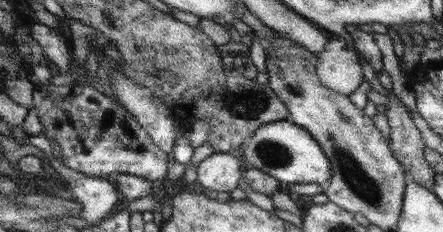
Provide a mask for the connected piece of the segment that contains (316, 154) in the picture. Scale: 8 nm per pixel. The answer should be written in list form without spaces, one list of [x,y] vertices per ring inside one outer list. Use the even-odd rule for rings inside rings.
[[[280,120],[263,124],[242,147],[244,160],[247,167],[259,168],[271,174],[279,182],[291,184],[319,183],[323,186],[329,184],[334,170],[331,168],[330,159],[323,153],[322,146],[314,140],[307,129],[291,122]]]

